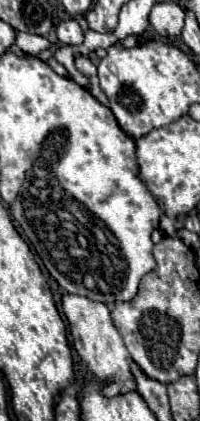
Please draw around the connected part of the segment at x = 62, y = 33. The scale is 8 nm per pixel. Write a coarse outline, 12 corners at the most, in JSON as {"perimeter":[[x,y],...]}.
{"perimeter":[[76,20],[56,26],[60,44],[82,44],[84,32]]}

